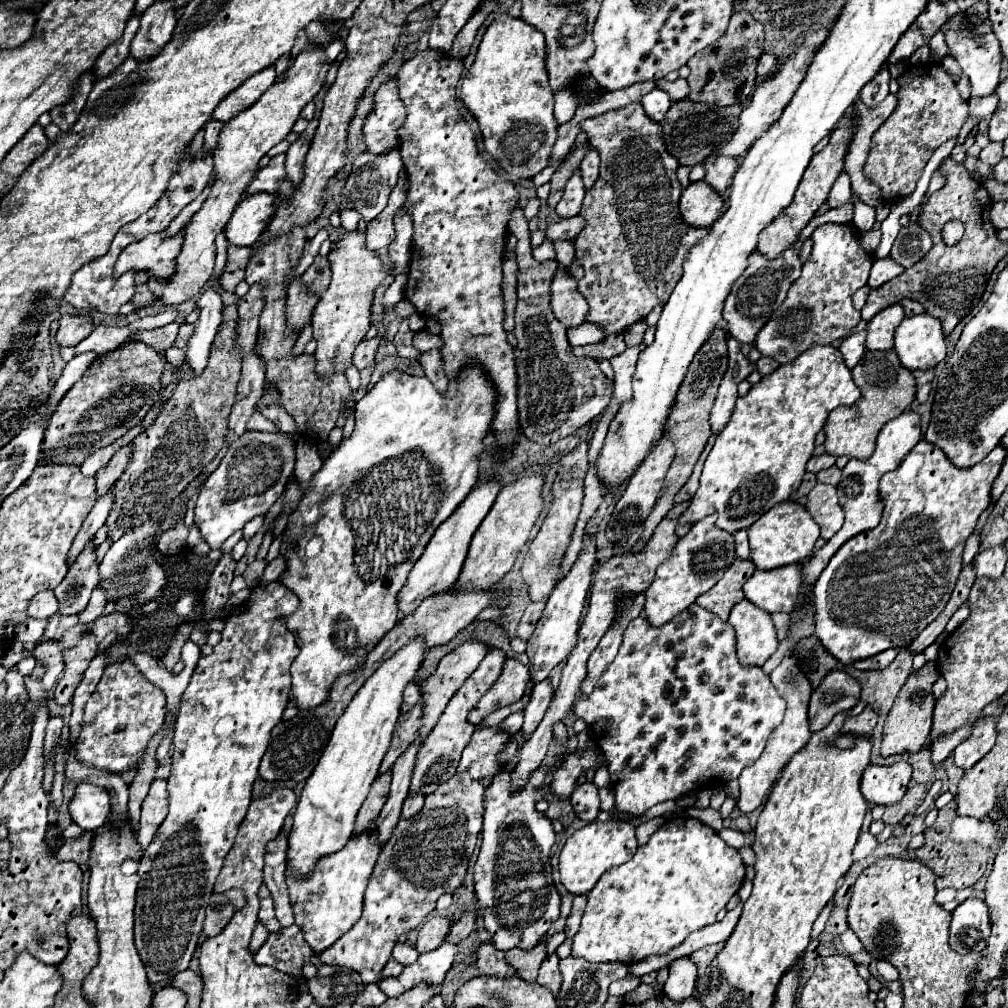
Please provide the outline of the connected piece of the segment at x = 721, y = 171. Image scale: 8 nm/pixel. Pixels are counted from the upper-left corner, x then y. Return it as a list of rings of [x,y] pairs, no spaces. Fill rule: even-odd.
[[[709,156],[707,158],[707,174],[705,174],[705,182],[715,188],[715,192],[725,194],[725,190],[731,184],[733,174],[737,172],[737,160],[735,158],[723,158],[723,156]]]

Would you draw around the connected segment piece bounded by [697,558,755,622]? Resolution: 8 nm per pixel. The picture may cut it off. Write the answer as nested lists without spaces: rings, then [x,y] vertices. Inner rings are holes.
[[[737,558],[731,564],[731,568],[723,574],[723,580],[719,580],[719,584],[715,584],[715,588],[711,588],[711,592],[705,592],[703,596],[699,596],[697,604],[711,610],[725,622],[733,604],[737,604],[745,598],[743,584],[751,578],[753,572],[755,572],[755,564],[751,560]]]

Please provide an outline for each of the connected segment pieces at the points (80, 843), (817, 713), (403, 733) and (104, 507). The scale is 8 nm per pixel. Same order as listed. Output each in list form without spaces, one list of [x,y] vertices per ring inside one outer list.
[[[85,832],[83,836],[75,838],[75,840],[67,840],[59,850],[57,850],[57,860],[59,862],[67,862],[67,860],[73,860],[77,862],[79,866],[81,864],[87,864],[89,862],[89,850],[91,850],[91,840],[93,840],[93,834],[91,832]]]
[[[831,670],[813,690],[809,700],[811,732],[825,728],[841,710],[851,710],[859,702],[859,682],[843,670]]]
[[[419,702],[411,712],[405,712],[405,714],[399,716],[399,722],[397,722],[395,732],[393,732],[391,746],[389,746],[389,750],[387,750],[387,754],[385,754],[383,762],[381,762],[379,772],[389,770],[389,768],[393,766],[393,762],[397,760],[397,756],[401,756],[401,754],[407,750],[407,746],[415,740],[417,730],[419,730],[419,726],[421,726],[419,716],[421,716],[421,702]]]
[[[115,484],[109,488],[109,492],[107,492],[105,496],[97,498],[93,510],[89,512],[89,516],[85,518],[85,522],[83,522],[83,526],[81,526],[81,530],[79,530],[79,536],[77,536],[75,542],[73,542],[73,548],[71,548],[71,554],[69,554],[69,564],[75,562],[77,554],[85,548],[85,542],[87,542],[89,538],[93,538],[93,536],[97,534],[97,530],[105,524],[107,514],[109,514],[111,504],[113,504],[113,496],[115,496]]]

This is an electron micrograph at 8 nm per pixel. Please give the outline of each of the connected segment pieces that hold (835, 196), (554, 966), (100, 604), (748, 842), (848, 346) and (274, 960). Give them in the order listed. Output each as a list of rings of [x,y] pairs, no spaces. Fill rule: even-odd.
[[[841,174],[841,176],[835,180],[835,184],[833,184],[831,192],[829,192],[827,204],[829,204],[829,208],[839,208],[839,206],[843,206],[843,204],[847,204],[847,202],[853,202],[853,196],[851,196],[851,188],[849,188],[849,178],[847,178],[847,174]]]
[[[557,954],[547,956],[545,962],[539,968],[539,978],[537,982],[545,988],[549,988],[553,992],[553,996],[559,996],[559,988],[561,988],[561,972],[559,972],[559,958]]]
[[[99,584],[99,586],[93,590],[87,608],[79,614],[79,624],[91,624],[93,620],[97,620],[97,618],[103,614],[105,604],[107,604],[107,588],[105,588],[103,584]]]
[[[722,828],[718,834],[727,844],[729,844],[729,846],[737,849],[744,846],[752,846],[755,841],[755,834],[753,830],[744,834],[731,828]]]
[[[861,330],[861,332],[857,332],[857,334],[851,334],[851,336],[843,338],[839,350],[841,350],[841,354],[843,354],[843,358],[845,358],[845,364],[847,364],[849,368],[853,368],[853,366],[861,360],[861,356],[863,356],[863,352],[865,352],[865,336],[867,336],[867,332]]]
[[[297,924],[281,928],[277,934],[269,934],[267,942],[255,954],[257,964],[267,964],[283,970],[295,978],[301,978],[303,964],[311,962],[313,950],[305,944]]]

